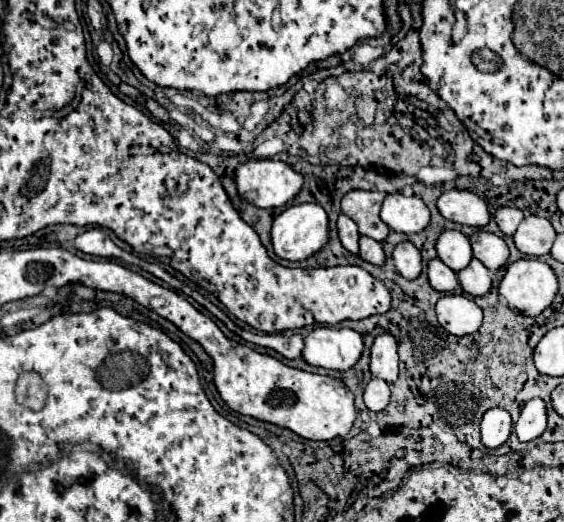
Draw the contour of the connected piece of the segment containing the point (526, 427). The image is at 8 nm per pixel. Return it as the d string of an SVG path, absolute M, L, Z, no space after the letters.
M531 399L517 423L515 423L515 433L519 437L519 441L533 441L537 439L547 427L547 409L545 409L545 401L543 399Z

